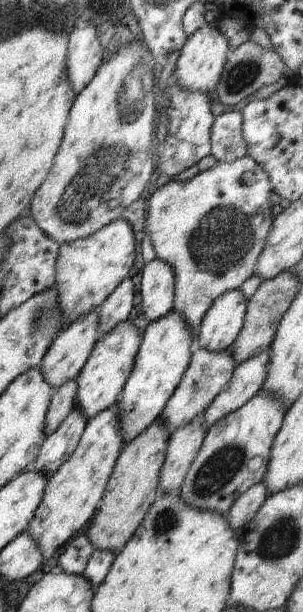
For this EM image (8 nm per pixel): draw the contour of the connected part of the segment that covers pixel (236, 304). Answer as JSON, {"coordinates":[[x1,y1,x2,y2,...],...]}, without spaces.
{"coordinates":[[239,289,218,297,203,316,197,347,214,352,231,347,244,326,247,304]]}

